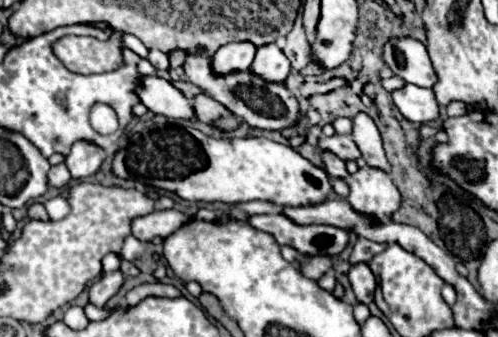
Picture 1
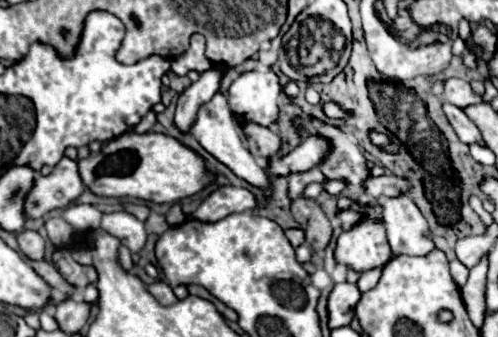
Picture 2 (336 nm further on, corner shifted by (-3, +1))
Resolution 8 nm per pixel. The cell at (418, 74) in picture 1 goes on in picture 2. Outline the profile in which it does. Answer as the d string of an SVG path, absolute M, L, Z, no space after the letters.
M450 77L450 79L444 81L444 99L448 103L456 105L456 107L462 107L462 109L482 101L478 95L472 93L472 89L470 89L470 85L466 81L456 79L456 77Z

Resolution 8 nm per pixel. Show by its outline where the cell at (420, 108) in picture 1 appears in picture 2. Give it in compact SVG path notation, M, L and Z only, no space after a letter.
M442 103L442 109L444 109L444 115L448 117L450 125L454 127L456 135L464 141L464 143L482 143L482 135L478 131L478 127L468 119L468 115L460 109L460 107L454 107L450 103Z

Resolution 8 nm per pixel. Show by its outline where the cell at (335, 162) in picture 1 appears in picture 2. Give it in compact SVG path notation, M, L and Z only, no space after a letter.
M382 175L382 177L368 177L362 185L364 193L372 195L374 199L380 199L380 197L394 197L398 195L398 191L406 191L410 187L410 183L406 179L398 179L394 175Z

